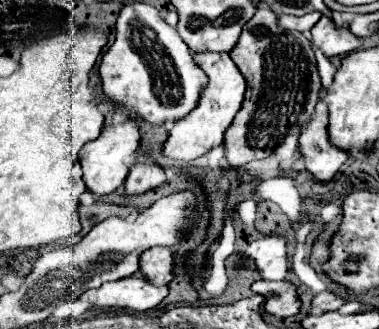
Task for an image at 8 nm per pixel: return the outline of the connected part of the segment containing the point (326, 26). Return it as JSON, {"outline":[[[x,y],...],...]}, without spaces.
{"outline":[[[322,17],[312,29],[310,29],[310,41],[312,47],[322,49],[322,53],[326,57],[334,57],[334,55],[344,55],[350,53],[358,47],[358,39],[352,37],[352,33],[348,33],[348,29],[338,31],[334,27],[334,21],[328,21],[328,17]]]}

